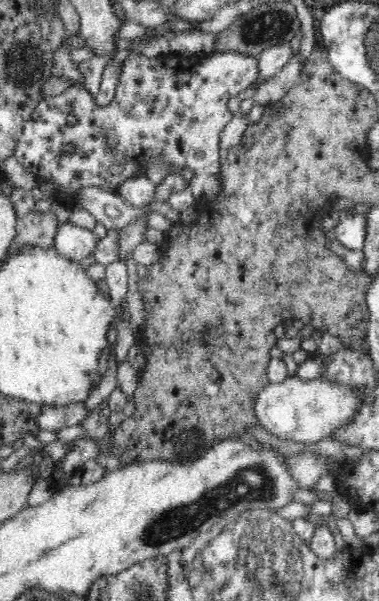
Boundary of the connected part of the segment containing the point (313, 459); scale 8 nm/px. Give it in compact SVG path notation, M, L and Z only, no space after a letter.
M309 452L295 454L287 459L287 469L295 477L299 489L310 489L317 484L317 480L322 475L335 475L338 468L334 472L328 473L325 460L326 458Z

